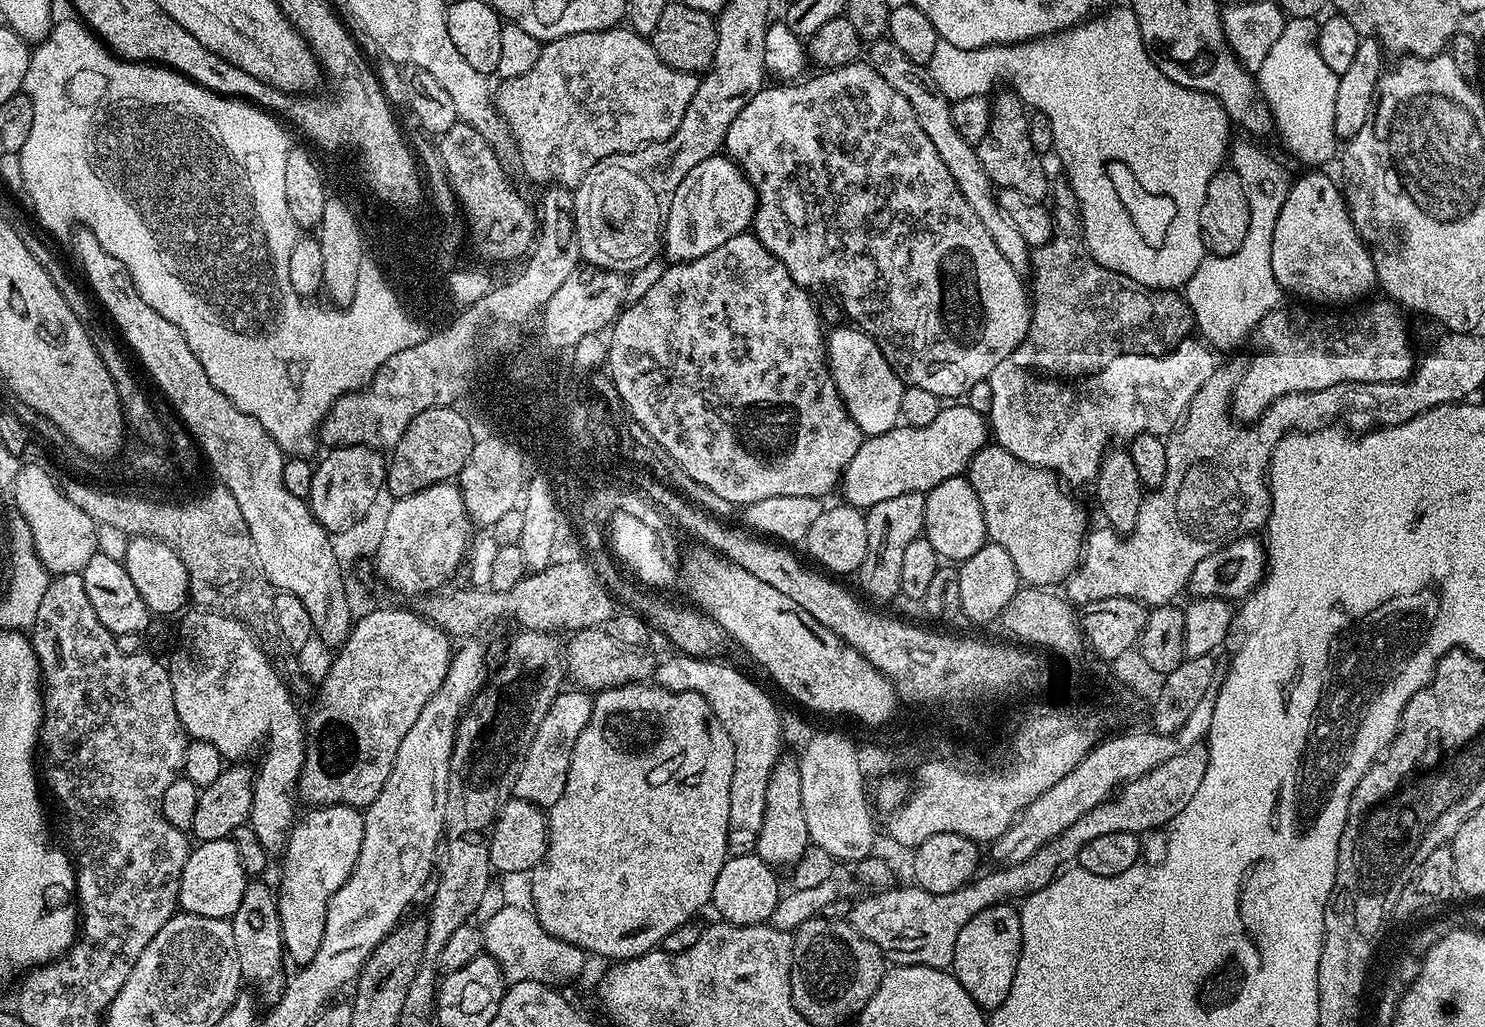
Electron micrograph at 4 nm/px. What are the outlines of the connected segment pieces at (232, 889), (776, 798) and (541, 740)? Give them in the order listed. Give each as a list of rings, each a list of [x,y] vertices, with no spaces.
[[[231,838],[201,840],[189,851],[186,866],[182,866],[178,890],[179,911],[227,920],[234,914],[234,910],[238,910],[238,902],[242,902],[242,894],[249,879],[239,860],[238,846]]]
[[[788,754],[781,755],[766,786],[766,810],[762,814],[762,830],[758,830],[755,855],[762,857],[773,870],[792,870],[810,847],[806,817],[802,808],[800,766]]]
[[[561,690],[552,699],[550,710],[546,710],[546,718],[542,718],[534,734],[534,742],[524,756],[520,773],[516,775],[515,799],[535,804],[541,810],[551,808],[558,798],[562,798],[562,790],[566,790],[570,758],[574,754],[574,742],[578,742],[578,734],[582,734],[582,730],[586,730],[586,722],[590,722],[593,697],[587,691],[575,691]]]

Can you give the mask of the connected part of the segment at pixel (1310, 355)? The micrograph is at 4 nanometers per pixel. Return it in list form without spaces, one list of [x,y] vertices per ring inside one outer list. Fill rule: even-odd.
[[[1383,302],[1384,304],[1372,304],[1369,308],[1360,308],[1357,312],[1348,312],[1352,310],[1328,310],[1325,316],[1320,316],[1316,320],[1316,316],[1312,312],[1303,312],[1302,309],[1296,308],[1293,312],[1275,313],[1276,320],[1280,323],[1280,340],[1276,340],[1269,346],[1265,352],[1260,352],[1248,364],[1248,369],[1242,372],[1242,375],[1236,381],[1236,389],[1232,391],[1232,399],[1230,401],[1230,412],[1237,421],[1251,422],[1256,420],[1267,408],[1269,408],[1279,396],[1286,394],[1294,394],[1295,392],[1313,392],[1314,390],[1326,390],[1330,386],[1338,386],[1339,384],[1397,384],[1399,380],[1406,380],[1412,375],[1417,363],[1417,353],[1412,353],[1412,344],[1408,341],[1408,328],[1404,325],[1401,309],[1395,303]]]

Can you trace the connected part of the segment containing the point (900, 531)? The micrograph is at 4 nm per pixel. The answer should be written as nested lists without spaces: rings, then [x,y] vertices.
[[[923,492],[898,494],[898,498],[886,498],[866,512],[866,558],[862,562],[858,579],[860,584],[876,600],[888,600],[900,596],[902,578],[902,554],[914,538],[924,531],[924,505],[926,496]]]

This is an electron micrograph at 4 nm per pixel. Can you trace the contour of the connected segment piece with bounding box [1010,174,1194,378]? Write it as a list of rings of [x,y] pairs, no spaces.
[[[1053,175],[1050,180],[1050,211],[1052,214],[1052,237],[1045,242],[1040,248],[1035,249],[1030,256],[1030,277],[1032,276],[1032,284],[1030,280],[1030,307],[1032,317],[1030,318],[1030,326],[1026,338],[1022,338],[1022,342],[1015,350],[1012,351],[1011,359],[1018,366],[1026,369],[1035,370],[1040,374],[1047,374],[1052,378],[1080,378],[1085,374],[1091,374],[1105,368],[1109,360],[1113,360],[1116,356],[1122,354],[1146,354],[1147,356],[1163,356],[1169,348],[1176,347],[1181,340],[1185,339],[1193,331],[1194,325],[1192,317],[1189,313],[1187,304],[1184,303],[1184,297],[1176,290],[1157,290],[1155,288],[1141,288],[1133,286],[1129,281],[1124,279],[1122,274],[1118,274],[1114,270],[1110,270],[1106,266],[1102,266],[1092,257],[1087,244],[1084,243],[1082,229],[1080,227],[1080,204],[1076,201],[1076,195],[1068,182],[1067,175]]]

